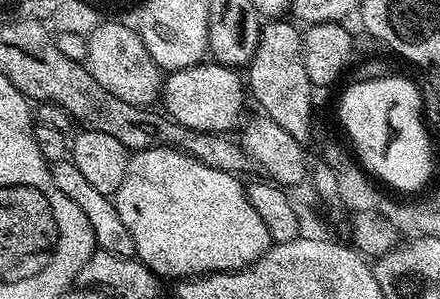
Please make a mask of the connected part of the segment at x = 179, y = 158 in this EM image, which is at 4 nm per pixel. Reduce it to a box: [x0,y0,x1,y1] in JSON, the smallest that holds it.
[112,146,270,280]

